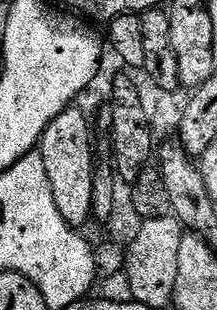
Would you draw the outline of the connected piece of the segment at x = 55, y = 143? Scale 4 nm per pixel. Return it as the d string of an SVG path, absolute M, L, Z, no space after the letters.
M71 105L48 124L42 134L40 154L44 161L44 170L48 172L48 185L52 185L52 198L56 201L56 209L60 209L60 217L75 229L82 229L86 222L91 222L92 185L94 184L94 143L90 140L92 123L86 120L82 111Z

